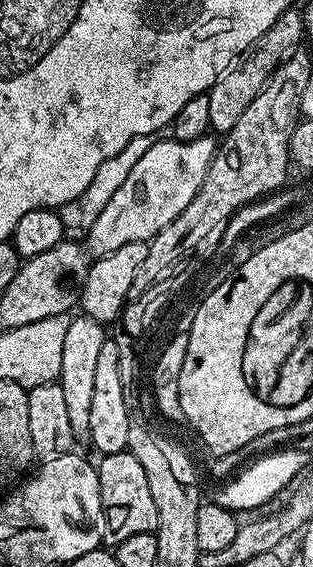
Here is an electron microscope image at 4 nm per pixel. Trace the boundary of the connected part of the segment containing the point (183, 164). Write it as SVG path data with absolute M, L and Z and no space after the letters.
M211 135L192 141L161 141L149 148L134 164L125 183L114 192L100 218L86 230L88 254L98 259L117 251L117 247L125 247L125 243L150 242L161 227L169 227L169 223L193 203L193 195L197 195L197 187L201 187L205 179L205 171L215 157L216 148L216 138Z

